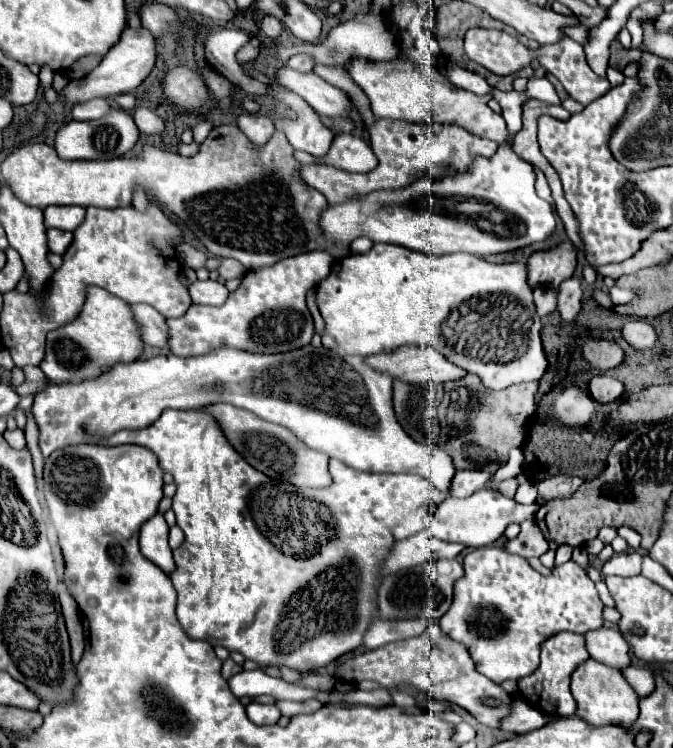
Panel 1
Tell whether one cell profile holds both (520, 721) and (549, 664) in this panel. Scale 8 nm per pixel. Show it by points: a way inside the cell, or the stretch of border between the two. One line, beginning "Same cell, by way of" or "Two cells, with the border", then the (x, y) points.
Two cells, with the border (518, 697), (523, 698), (523, 700), (526, 700), (532, 707), (535, 707), (536, 709), (538, 709), (538, 711), (541, 711), (546, 715), (564, 717)

